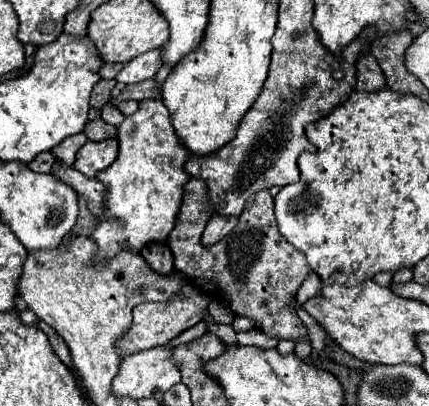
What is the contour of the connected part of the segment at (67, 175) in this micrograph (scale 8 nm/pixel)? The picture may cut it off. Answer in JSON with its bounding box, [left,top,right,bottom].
[53,163,105,219]

